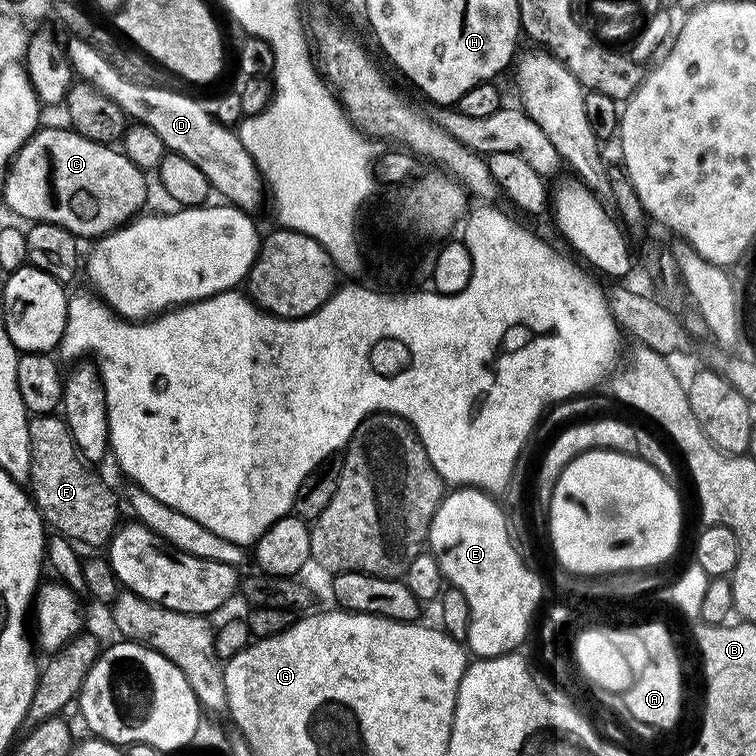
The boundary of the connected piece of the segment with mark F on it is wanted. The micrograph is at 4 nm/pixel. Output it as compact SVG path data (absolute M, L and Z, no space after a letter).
M54 414L29 419L29 493L45 523L72 542L105 547L119 525L118 498L103 480L88 469L65 421Z

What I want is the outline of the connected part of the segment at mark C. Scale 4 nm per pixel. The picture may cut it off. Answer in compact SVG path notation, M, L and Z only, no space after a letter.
M44 126L32 135L30 139L16 151L15 156L12 157L12 163L8 165L6 173L8 185L4 188L4 200L8 203L10 211L17 212L22 219L28 220L27 222L62 226L66 230L70 230L77 238L84 238L84 236L99 238L113 232L115 228L121 228L121 226L127 224L129 220L136 219L137 216L145 211L144 203L148 200L148 180L144 176L147 176L145 169L134 166L134 162L130 162L130 158L121 151L119 147L94 142L90 138L78 134L68 126L65 126L65 128L47 128L47 126Z

